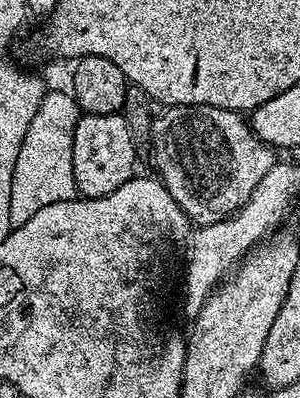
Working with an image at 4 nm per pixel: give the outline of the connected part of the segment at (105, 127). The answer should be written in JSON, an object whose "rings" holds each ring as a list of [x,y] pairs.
{"rings":[[[123,113],[119,114],[84,114],[74,128],[74,180],[76,189],[85,198],[101,198],[126,184],[134,176],[138,147],[132,140],[132,133],[126,124]]]}

